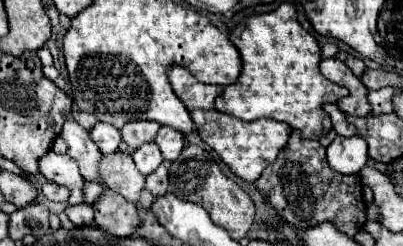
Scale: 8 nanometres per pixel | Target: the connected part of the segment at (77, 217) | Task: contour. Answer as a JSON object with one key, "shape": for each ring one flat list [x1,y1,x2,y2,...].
{"shape":[[78,204,78,206,68,206,66,216,76,224,76,226,86,226,94,220,94,210,90,204]]}

